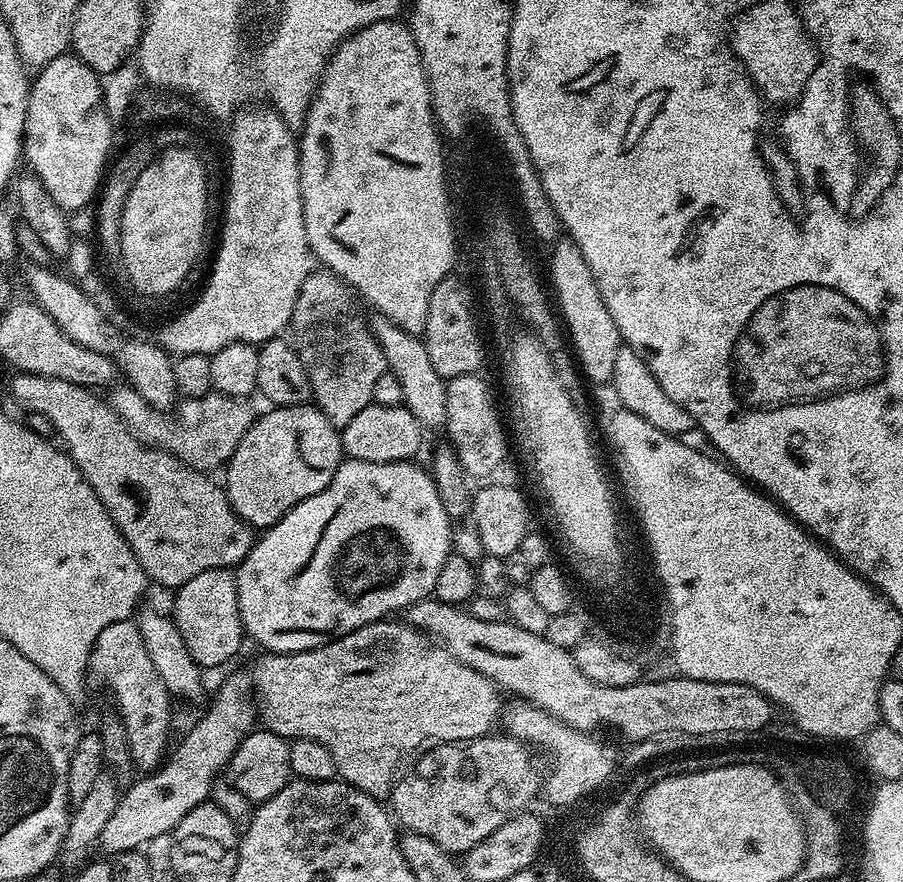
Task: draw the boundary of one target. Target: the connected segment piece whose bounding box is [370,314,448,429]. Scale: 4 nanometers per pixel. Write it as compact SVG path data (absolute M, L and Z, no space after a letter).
M379 314L373 315L370 327L378 346L384 355L384 363L387 371L402 382L403 407L414 414L414 418L425 429L443 429L448 423L448 411L446 410L446 390L448 389L445 377L434 370L434 362L430 362L430 354L426 350L423 339L420 336L412 336L406 330L402 330L390 318Z

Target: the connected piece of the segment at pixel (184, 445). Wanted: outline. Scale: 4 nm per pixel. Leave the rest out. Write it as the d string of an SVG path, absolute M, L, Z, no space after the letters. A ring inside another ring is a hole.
M116 386L111 389L110 403L112 409L119 414L122 422L131 430L135 436L149 446L159 446L172 456L177 456L183 464L189 464L192 468L201 470L213 470L212 468L223 469L228 463L228 459L234 454L238 442L246 434L246 430L251 426L254 419L254 412L247 408L243 399L234 396L223 396L215 390L206 393L204 396L193 396L184 398L175 405L171 414L159 412L142 394L138 394L131 386Z

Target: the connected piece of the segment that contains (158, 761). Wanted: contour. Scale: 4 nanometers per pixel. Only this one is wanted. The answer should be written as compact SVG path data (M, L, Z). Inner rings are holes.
M135 619L110 622L110 626L98 634L88 659L88 670L93 677L98 676L102 683L108 684L116 699L115 707L124 719L133 765L144 774L161 767L170 748L168 735L172 732L174 700L166 690L166 682L158 678L158 670L154 670L146 655L146 646L142 643L142 634Z

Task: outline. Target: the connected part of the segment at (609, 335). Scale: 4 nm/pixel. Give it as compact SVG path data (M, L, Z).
M570 238L559 239L551 249L550 276L558 298L556 301L566 334L570 336L571 347L581 373L594 382L609 383L614 372L617 352L622 346L620 331L606 309L598 284L594 282L593 271L586 266L579 247Z

